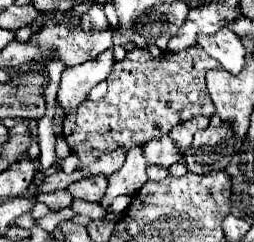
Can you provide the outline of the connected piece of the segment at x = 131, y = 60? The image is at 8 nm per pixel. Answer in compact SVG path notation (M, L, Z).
M197 44L187 48L187 52L177 52L177 54L163 52L157 58L151 56L143 48L135 48L135 50L127 52L127 56L121 62L115 62L115 68L111 70L111 74L107 78L107 82L109 82L107 96L101 100L83 102L81 106L75 108L75 112L71 112L67 116L67 120L71 124L63 124L65 142L69 144L71 152L79 156L79 170L83 170L87 176L97 176L97 174L111 176L113 172L117 172L123 166L127 150L133 144L145 144L155 136L163 136L177 122L187 120L191 116L213 114L215 108L213 108L211 98L205 88L205 72L209 68L219 68L219 66L221 64L217 60L213 60L211 56L207 56L207 52L203 52L203 48L199 48Z

